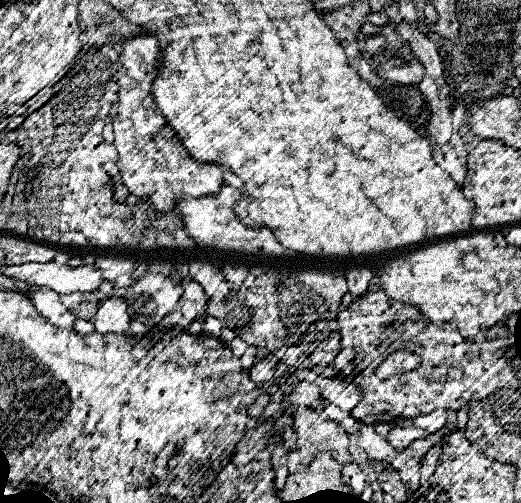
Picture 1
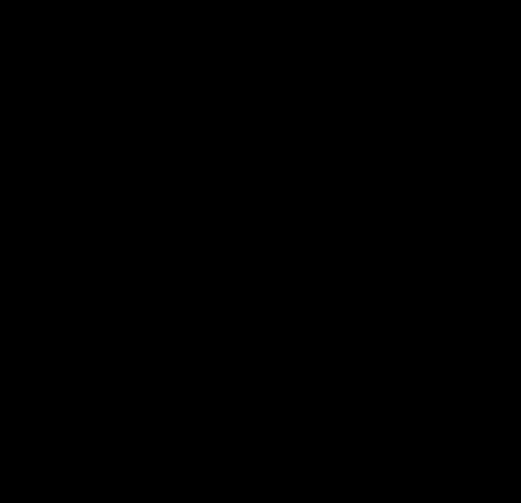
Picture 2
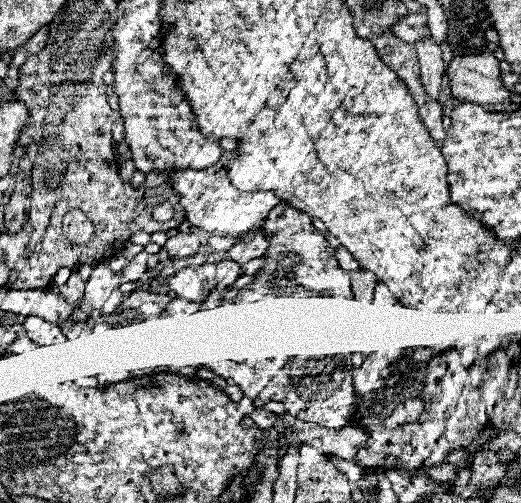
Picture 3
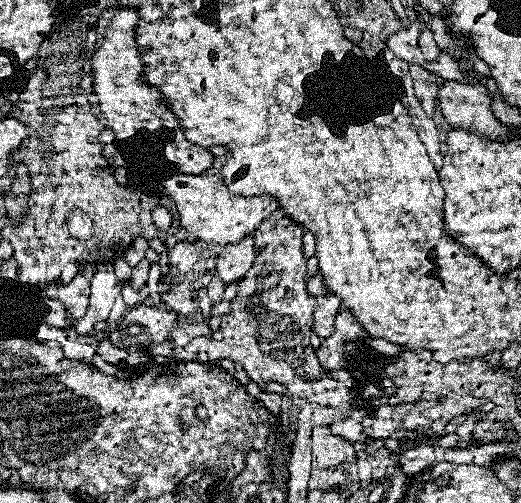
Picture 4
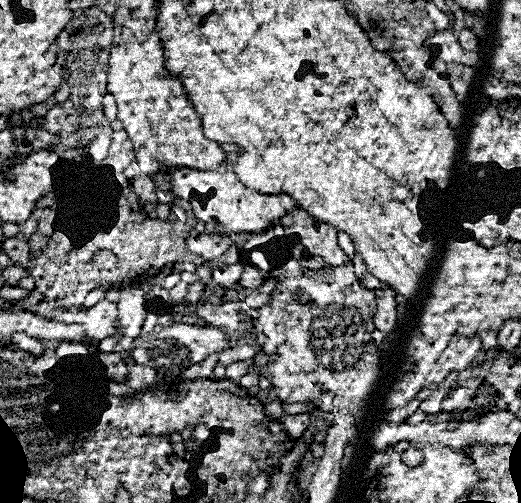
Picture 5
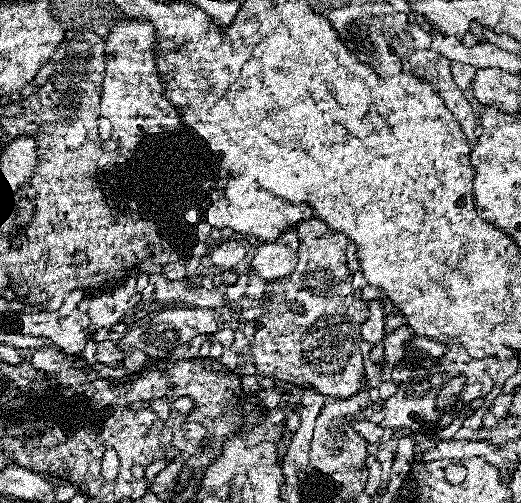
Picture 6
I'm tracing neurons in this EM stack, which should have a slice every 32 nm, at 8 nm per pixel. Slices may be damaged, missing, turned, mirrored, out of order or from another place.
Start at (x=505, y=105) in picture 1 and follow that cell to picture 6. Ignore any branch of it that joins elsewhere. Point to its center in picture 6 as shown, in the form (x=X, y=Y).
(x=501, y=90)

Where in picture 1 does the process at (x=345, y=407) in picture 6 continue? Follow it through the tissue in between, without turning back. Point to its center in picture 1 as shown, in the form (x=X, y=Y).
(x=314, y=435)

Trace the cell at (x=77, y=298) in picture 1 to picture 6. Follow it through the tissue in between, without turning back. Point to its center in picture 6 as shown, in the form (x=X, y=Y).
(x=108, y=354)

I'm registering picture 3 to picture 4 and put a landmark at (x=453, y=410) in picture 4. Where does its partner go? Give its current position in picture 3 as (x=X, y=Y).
(x=452, y=438)

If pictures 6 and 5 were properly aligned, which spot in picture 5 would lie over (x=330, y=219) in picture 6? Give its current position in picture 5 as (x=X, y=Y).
(x=312, y=212)

